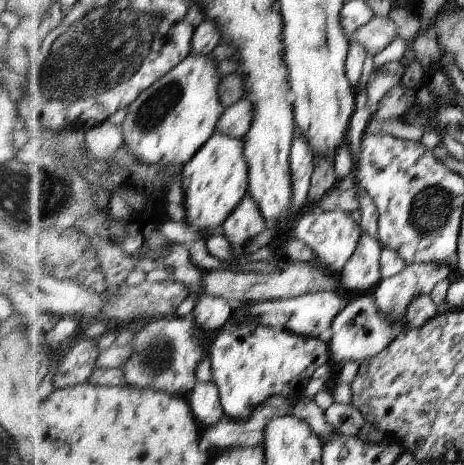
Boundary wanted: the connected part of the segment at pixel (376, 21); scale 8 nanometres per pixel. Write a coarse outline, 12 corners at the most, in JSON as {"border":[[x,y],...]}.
{"border":[[373,17],[350,34],[372,56],[396,40],[389,18]]}

